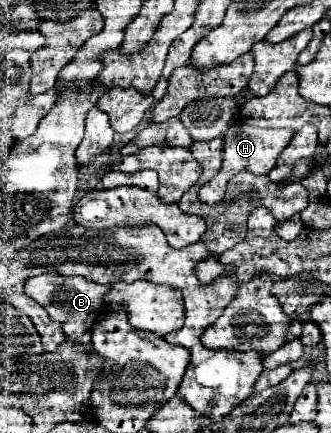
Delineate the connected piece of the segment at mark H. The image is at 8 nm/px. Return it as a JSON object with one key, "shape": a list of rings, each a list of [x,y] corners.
{"shape":[[[236,124],[236,126],[230,126],[228,132],[224,134],[224,160],[222,160],[222,168],[216,172],[216,176],[198,188],[198,198],[200,202],[208,204],[208,206],[216,206],[216,204],[222,204],[224,200],[224,194],[226,194],[226,184],[228,180],[240,172],[240,170],[248,170],[248,172],[254,172],[254,174],[268,174],[280,152],[288,146],[288,142],[292,140],[294,132],[290,130],[272,130],[272,128],[256,128],[256,126],[248,126],[248,124]]]}

